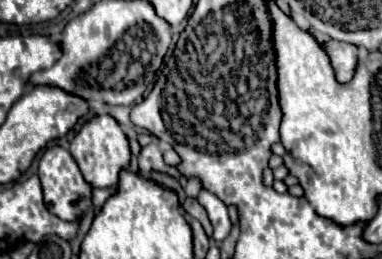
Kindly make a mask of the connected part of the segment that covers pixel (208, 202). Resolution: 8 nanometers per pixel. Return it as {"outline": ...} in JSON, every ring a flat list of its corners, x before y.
{"outline":[[205,189,197,195,197,201,199,201,199,203,207,209,207,213,209,213,209,219,211,219,213,229,215,229,213,239,215,239,215,241,225,239,225,237,229,235,229,229,231,229,231,223,229,223,229,217,227,217,227,207,225,207,225,203,219,201,215,195,211,195,211,193,205,191]]}

